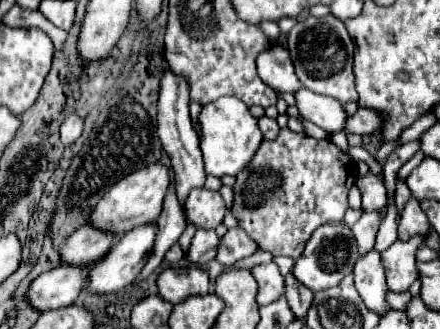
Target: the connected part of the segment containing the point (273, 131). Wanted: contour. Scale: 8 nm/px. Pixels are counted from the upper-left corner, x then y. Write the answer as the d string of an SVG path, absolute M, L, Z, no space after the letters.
M261 116L261 118L257 120L257 124L259 124L259 128L261 128L261 132L263 132L263 138L265 138L265 140L273 140L273 138L277 138L279 126L277 126L277 122L275 122L273 118Z

